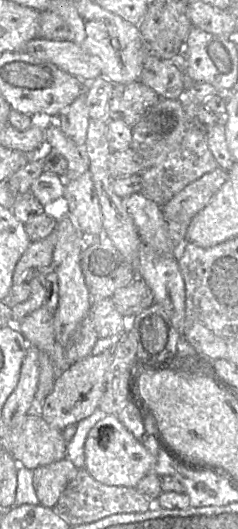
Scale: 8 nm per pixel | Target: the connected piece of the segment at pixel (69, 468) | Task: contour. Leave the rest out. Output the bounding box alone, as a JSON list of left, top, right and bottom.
[32,458,79,508]

